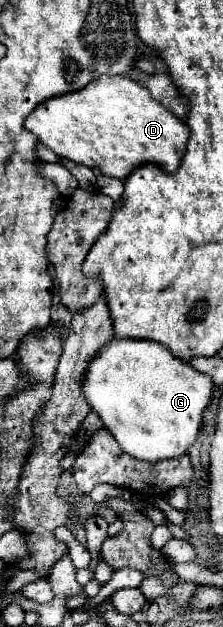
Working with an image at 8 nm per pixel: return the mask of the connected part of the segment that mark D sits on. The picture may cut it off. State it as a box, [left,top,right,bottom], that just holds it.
[25,76,189,180]

